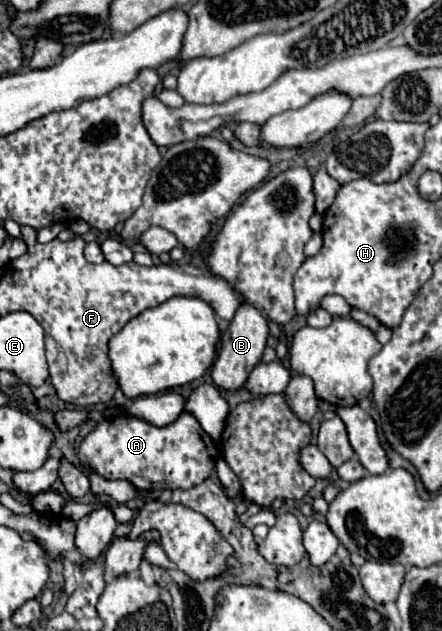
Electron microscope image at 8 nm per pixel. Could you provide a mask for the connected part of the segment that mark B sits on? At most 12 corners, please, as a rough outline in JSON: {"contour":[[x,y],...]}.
{"contour":[[243,302],[221,334],[211,372],[225,390],[243,388],[263,356],[269,328]]}

